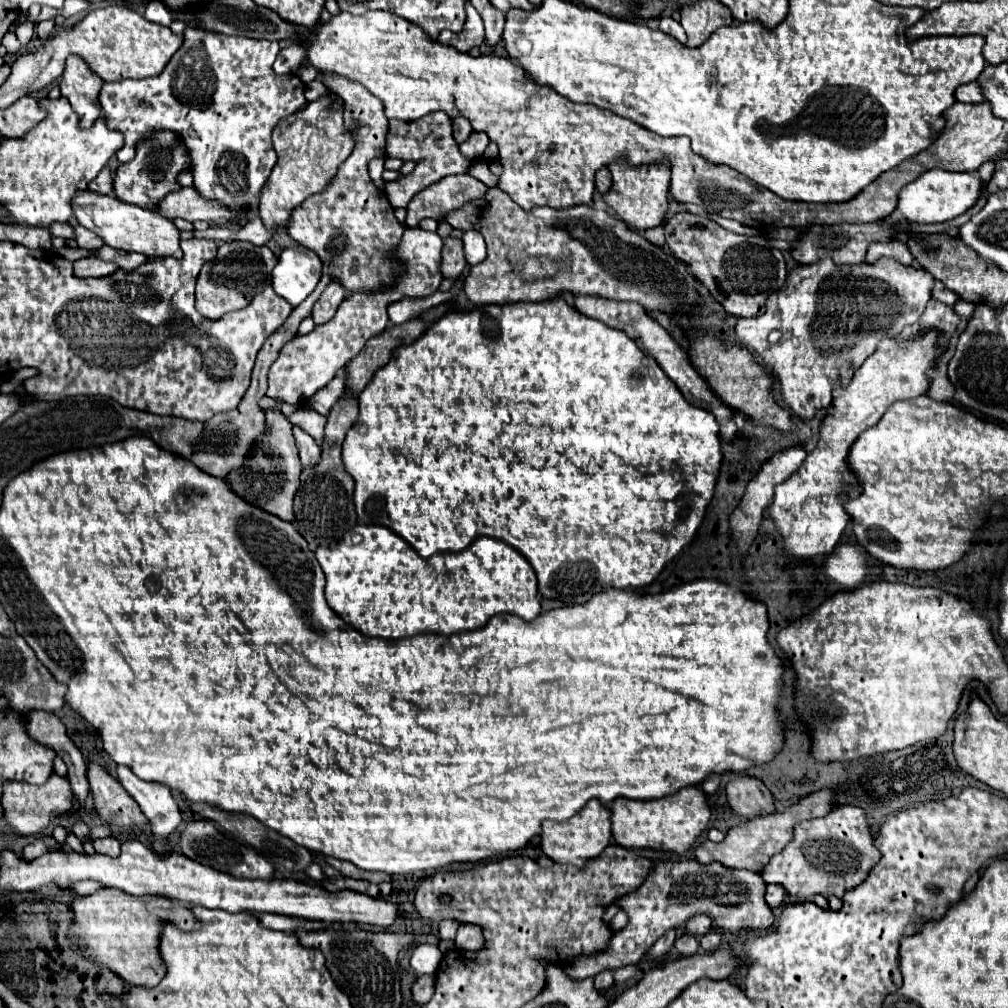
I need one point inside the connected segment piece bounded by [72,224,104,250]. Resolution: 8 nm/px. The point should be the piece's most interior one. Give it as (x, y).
(84, 238)

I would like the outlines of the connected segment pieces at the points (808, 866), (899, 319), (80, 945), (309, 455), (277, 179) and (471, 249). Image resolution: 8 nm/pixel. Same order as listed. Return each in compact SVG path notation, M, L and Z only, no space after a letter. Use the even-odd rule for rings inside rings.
M836 806L828 816L814 818L814 820L802 820L794 826L794 840L776 856L770 858L770 862L762 870L764 882L776 882L782 884L784 890L792 896L808 898L814 894L830 896L836 894L842 898L844 890L856 888L860 882L864 882L868 870L880 860L880 852L872 844L872 836L868 830L868 822L864 816L864 810L858 806Z
M822 258L816 264L798 264L786 278L784 286L778 292L770 294L766 300L766 312L756 318L740 318L734 334L736 342L752 348L766 364L770 364L776 380L780 382L782 398L798 420L808 422L816 412L832 404L834 386L846 386L852 380L852 372L876 350L878 342L884 338L894 338L902 332L904 326L916 324L932 298L934 276L922 268L902 266L896 260L882 258L876 264L856 264L840 266L830 258ZM778 330L782 338L770 342L770 332Z
M102 888L88 896L76 896L72 902L72 920L68 926L68 944L86 960L118 974L128 986L156 986L166 974L158 954L162 922L170 920L182 930L196 930L198 924L188 908L178 900L158 896L130 896L116 888Z
M292 426L294 428L294 438L296 438L296 446L300 450L300 460L302 460L302 466L312 466L318 462L318 456L320 456L320 444L310 436L306 434L300 426Z
M328 96L308 102L300 112L282 118L272 132L278 162L260 194L258 206L258 214L268 230L286 228L298 204L302 204L306 198L314 194L324 192L328 184L334 180L338 166L350 156L354 148L352 138L346 134L342 126L342 110L328 112L330 102L332 98Z
M468 230L462 236L462 242L464 242L466 262L470 266L474 266L474 264L478 264L486 258L486 242L484 242L484 236L478 230Z

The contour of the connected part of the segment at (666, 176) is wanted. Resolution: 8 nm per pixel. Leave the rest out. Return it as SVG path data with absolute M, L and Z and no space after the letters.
M624 160L612 162L608 166L612 174L612 186L606 194L602 194L602 200L608 204L610 210L622 220L624 224L636 228L636 230L648 230L654 226L660 226L664 222L666 210L668 210L668 186L670 186L670 170L666 164L644 164L644 166L628 166Z

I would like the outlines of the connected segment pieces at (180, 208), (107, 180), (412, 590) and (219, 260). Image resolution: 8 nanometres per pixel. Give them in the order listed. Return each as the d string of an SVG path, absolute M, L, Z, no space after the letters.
M180 188L170 192L164 200L158 202L154 212L170 220L174 218L184 218L190 222L206 220L212 224L226 224L230 220L230 212L222 204L202 198L194 188Z
M106 166L106 168L102 168L102 172L90 182L90 190L94 190L94 192L100 192L100 194L114 194L114 186L112 186L112 182L114 182L114 178L112 178L112 170Z
M356 526L340 542L320 546L316 558L326 574L326 602L352 628L366 636L406 638L420 632L454 634L474 630L486 624L494 614L514 614L524 620L534 620L540 614L538 580L530 562L508 544L494 538L478 538L466 552L438 554L422 560L406 540L384 526Z
M226 242L218 248L214 260L206 262L196 282L196 310L210 320L224 316L230 310L240 310L250 300L270 286L270 272L276 266L276 256L268 246L254 246L250 242Z

